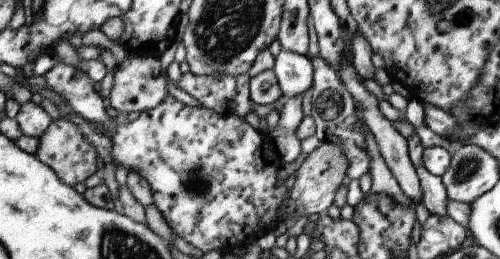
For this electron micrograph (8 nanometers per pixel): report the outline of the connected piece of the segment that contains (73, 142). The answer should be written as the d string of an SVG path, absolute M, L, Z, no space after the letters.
M58 118L52 119L46 130L37 137L37 149L34 151L36 158L54 171L61 183L73 187L78 182L83 182L90 174L97 174L96 151L86 140L80 129L71 123L71 120Z

